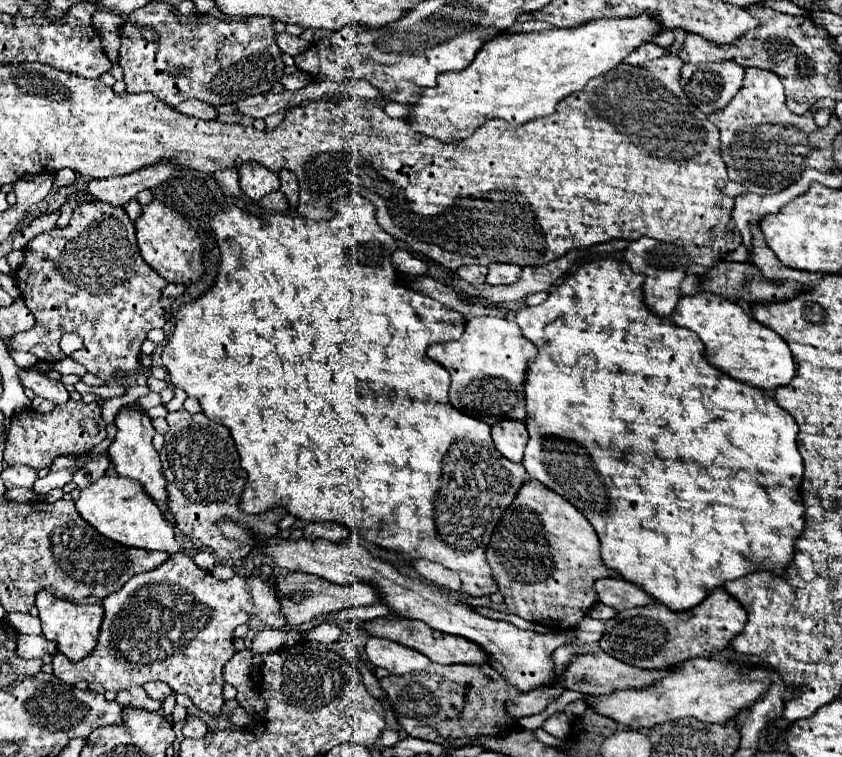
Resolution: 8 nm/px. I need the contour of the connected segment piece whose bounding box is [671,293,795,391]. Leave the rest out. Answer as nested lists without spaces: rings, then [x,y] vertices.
[[[697,293],[693,297],[679,299],[671,321],[679,327],[693,329],[705,345],[705,359],[725,375],[753,385],[757,389],[775,389],[789,385],[795,377],[795,363],[787,343],[773,333],[773,329],[757,323],[737,303],[713,297],[711,293]]]

